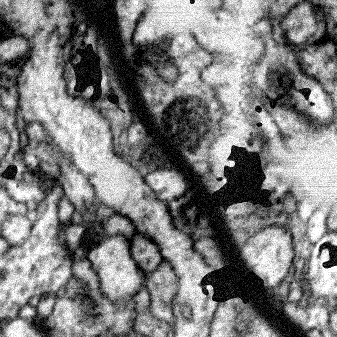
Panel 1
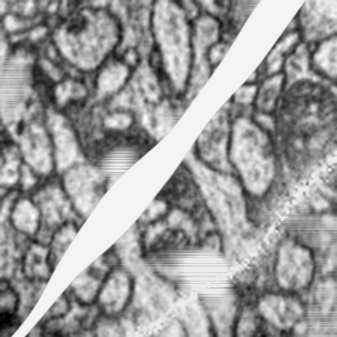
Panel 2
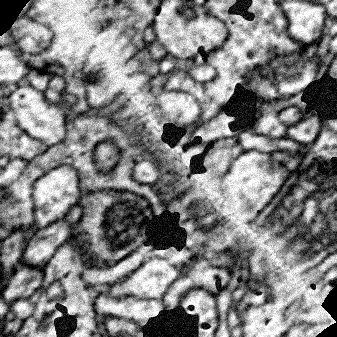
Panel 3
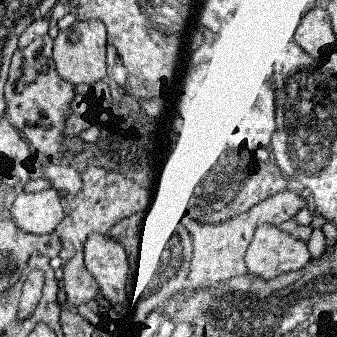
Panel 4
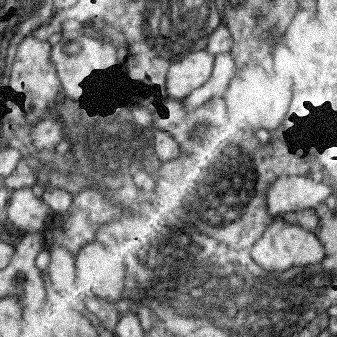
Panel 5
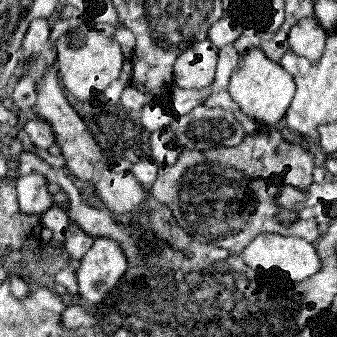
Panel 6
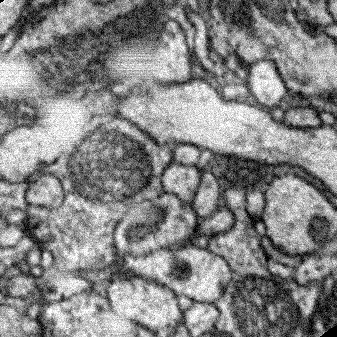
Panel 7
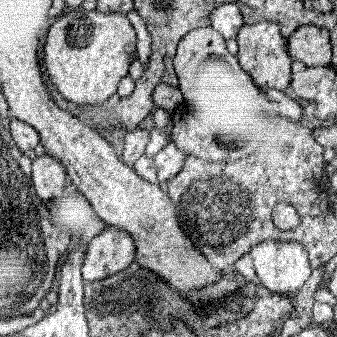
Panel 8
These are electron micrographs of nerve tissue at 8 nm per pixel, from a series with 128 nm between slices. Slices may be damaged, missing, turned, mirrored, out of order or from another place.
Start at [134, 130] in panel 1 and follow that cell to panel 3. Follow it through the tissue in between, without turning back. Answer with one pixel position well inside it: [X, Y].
[180, 108]

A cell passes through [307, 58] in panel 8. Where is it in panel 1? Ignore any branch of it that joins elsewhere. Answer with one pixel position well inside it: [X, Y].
[304, 26]

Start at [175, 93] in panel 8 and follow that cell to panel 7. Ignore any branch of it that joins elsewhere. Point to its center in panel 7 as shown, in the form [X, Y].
[219, 222]

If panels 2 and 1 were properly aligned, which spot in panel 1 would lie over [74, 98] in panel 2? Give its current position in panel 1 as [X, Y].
[104, 108]

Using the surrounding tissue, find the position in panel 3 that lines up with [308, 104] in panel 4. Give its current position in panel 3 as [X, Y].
[313, 209]

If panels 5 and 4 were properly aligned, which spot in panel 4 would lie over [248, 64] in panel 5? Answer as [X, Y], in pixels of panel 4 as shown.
[202, 42]

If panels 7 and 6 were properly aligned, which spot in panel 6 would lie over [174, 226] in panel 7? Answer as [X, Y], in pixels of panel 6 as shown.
[196, 118]

